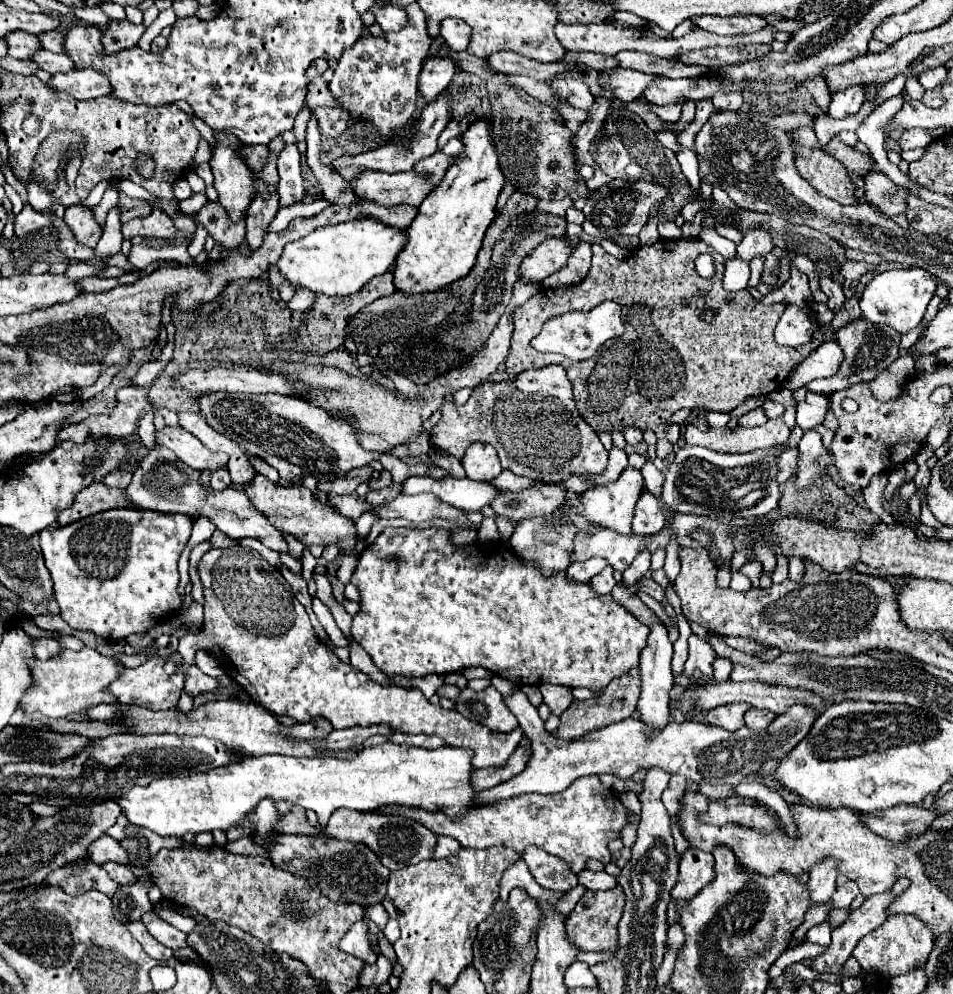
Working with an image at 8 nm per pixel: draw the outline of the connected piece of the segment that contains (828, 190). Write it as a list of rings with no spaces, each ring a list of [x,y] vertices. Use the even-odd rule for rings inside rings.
[[[793,141],[795,167],[813,189],[841,205],[859,205],[855,183],[845,173],[845,167],[821,149],[805,149]]]

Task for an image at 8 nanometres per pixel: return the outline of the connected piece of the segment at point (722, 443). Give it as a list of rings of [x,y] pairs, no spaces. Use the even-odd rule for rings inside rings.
[[[781,417],[767,421],[761,427],[735,427],[735,429],[711,429],[707,433],[689,425],[685,441],[689,445],[701,445],[717,453],[749,453],[755,449],[767,449],[777,443],[785,443],[791,429]]]

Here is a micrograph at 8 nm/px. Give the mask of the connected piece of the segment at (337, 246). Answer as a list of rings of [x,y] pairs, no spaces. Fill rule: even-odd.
[[[371,217],[353,219],[315,229],[311,235],[287,243],[277,267],[293,287],[301,285],[323,295],[353,295],[375,275],[391,271],[405,241],[405,229],[401,227],[385,225]]]

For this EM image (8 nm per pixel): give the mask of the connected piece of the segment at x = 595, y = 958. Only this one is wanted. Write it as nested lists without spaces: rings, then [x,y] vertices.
[[[581,951],[578,956],[577,960],[581,962],[587,963],[589,966],[593,966],[597,963],[607,962],[613,957],[612,952],[583,952]]]

